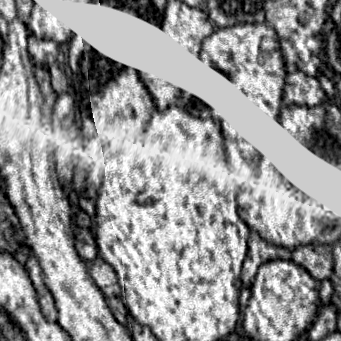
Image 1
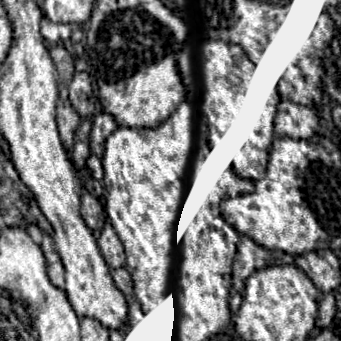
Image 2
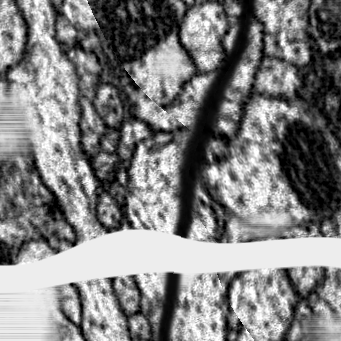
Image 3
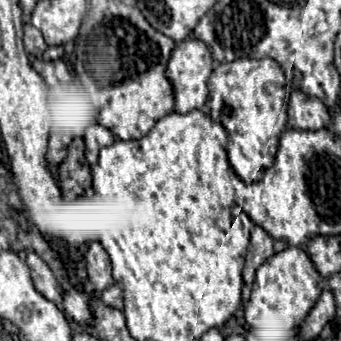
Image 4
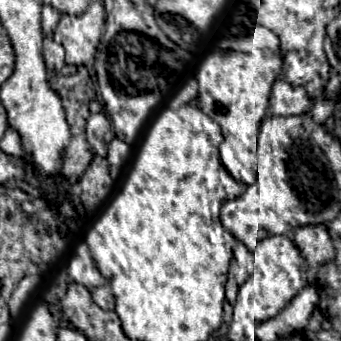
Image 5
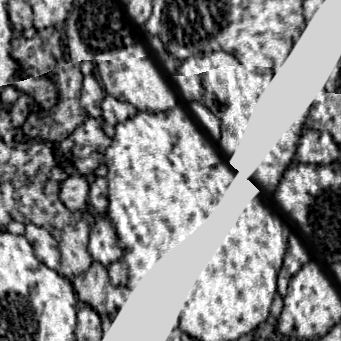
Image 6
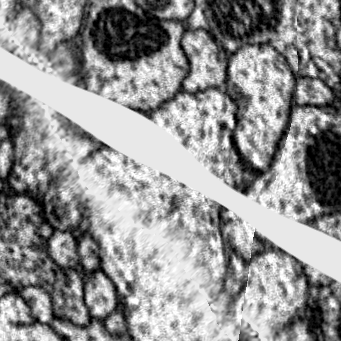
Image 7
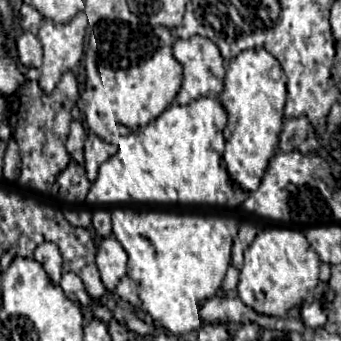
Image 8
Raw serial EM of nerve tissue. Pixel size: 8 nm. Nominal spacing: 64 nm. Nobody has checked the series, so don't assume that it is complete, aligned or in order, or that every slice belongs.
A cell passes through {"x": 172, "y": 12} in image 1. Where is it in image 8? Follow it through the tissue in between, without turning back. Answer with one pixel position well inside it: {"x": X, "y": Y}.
{"x": 204, "y": 71}

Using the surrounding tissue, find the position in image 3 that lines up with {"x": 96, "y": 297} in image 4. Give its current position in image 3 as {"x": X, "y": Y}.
{"x": 121, "y": 325}

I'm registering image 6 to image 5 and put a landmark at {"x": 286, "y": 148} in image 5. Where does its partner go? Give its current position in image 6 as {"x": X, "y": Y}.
{"x": 315, "y": 194}

